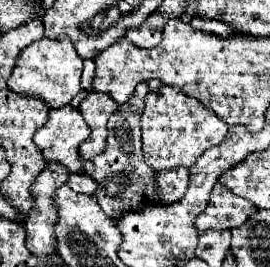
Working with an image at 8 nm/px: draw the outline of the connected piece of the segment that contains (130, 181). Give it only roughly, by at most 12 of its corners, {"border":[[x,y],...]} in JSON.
{"border":[[133,97],[107,121],[107,145],[81,173],[111,219],[157,203]]}

